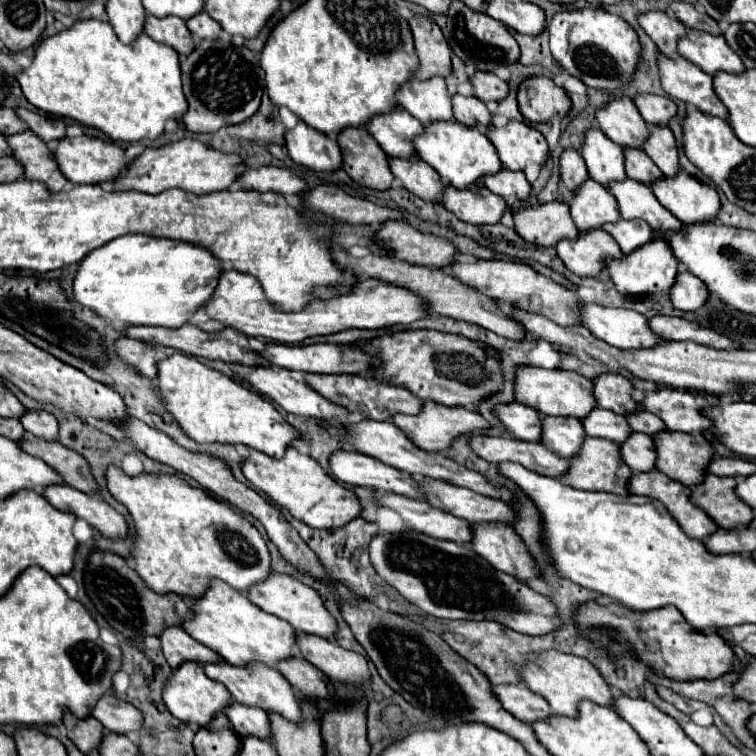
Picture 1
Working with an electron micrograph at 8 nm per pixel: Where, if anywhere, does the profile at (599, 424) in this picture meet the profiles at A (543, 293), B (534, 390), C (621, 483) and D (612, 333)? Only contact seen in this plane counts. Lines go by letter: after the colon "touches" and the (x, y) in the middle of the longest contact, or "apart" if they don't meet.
A: apart
B: touches (589, 413)
C: touches (604, 439)
D: apart

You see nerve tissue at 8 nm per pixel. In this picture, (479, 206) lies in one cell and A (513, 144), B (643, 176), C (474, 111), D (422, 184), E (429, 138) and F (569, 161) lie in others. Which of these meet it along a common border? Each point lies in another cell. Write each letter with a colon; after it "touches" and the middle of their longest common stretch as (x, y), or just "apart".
A: apart
B: apart
C: apart
D: touches (441, 193)
E: touches (463, 187)
F: apart

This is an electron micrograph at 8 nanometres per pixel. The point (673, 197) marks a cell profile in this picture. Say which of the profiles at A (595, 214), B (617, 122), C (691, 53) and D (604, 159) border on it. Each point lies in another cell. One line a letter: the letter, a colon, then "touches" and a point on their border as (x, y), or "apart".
A: apart
B: apart
C: apart
D: apart

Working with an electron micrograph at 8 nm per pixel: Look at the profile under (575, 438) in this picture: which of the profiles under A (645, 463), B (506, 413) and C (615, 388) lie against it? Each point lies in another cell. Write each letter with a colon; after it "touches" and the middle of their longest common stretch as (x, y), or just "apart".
A: apart
B: touches (542, 429)
C: apart

